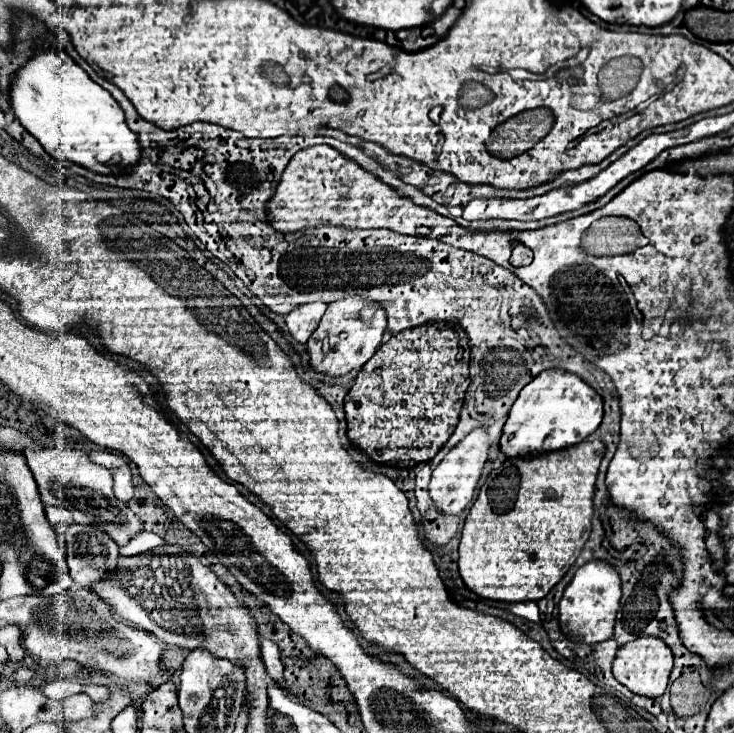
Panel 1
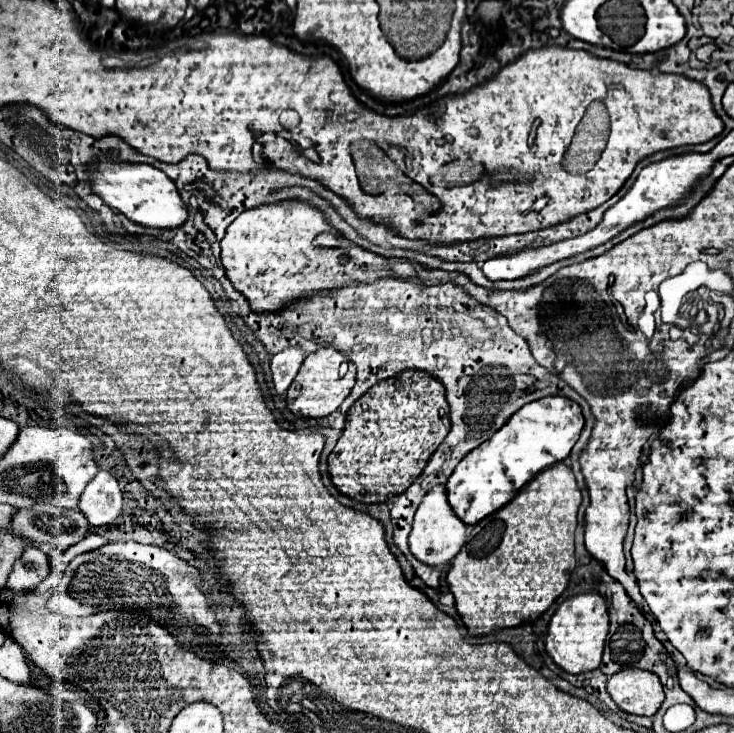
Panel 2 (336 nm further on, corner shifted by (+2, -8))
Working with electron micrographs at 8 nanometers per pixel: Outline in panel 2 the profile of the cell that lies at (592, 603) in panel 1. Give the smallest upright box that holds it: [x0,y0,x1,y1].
[545,593,609,673]

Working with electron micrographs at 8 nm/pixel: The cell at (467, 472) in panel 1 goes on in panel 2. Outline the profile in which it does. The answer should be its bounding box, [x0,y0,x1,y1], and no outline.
[409,485,465,565]

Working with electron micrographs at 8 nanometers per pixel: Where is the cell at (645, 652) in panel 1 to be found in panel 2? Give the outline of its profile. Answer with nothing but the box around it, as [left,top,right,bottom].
[607,669,665,717]

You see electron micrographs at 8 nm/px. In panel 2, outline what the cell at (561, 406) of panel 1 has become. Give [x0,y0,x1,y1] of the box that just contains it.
[445,397,583,525]

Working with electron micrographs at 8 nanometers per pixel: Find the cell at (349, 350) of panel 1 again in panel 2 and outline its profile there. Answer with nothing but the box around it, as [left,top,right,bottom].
[285,347,355,417]

